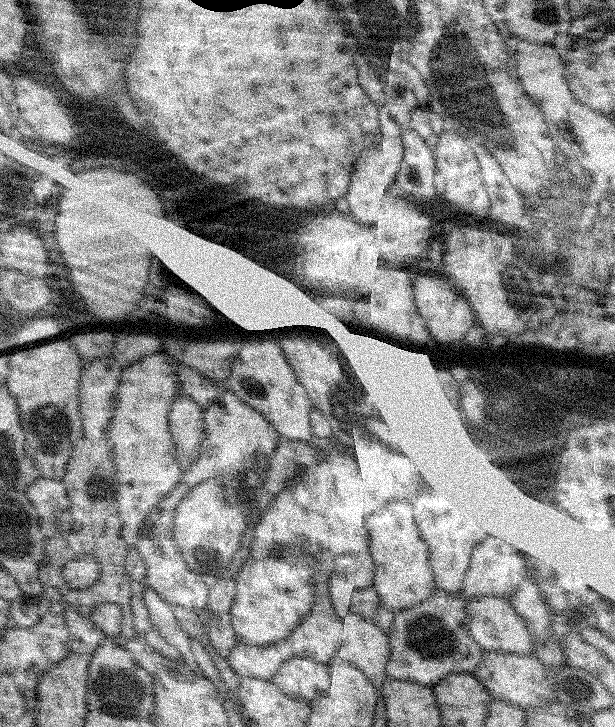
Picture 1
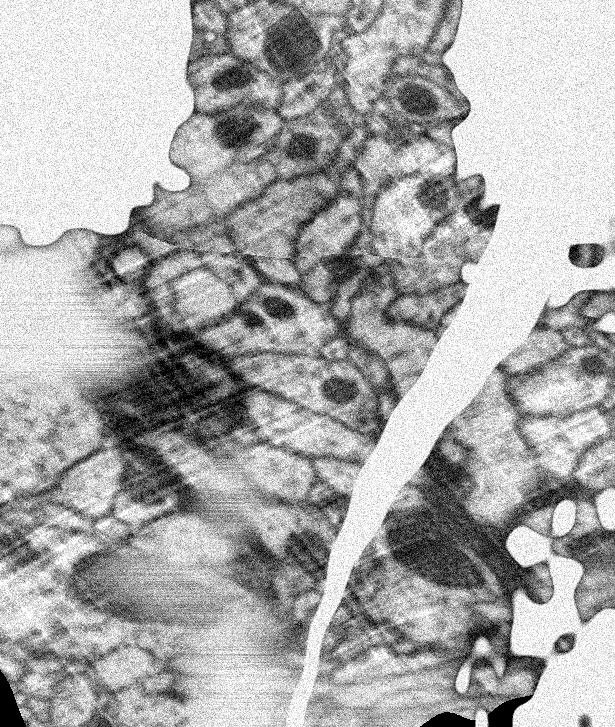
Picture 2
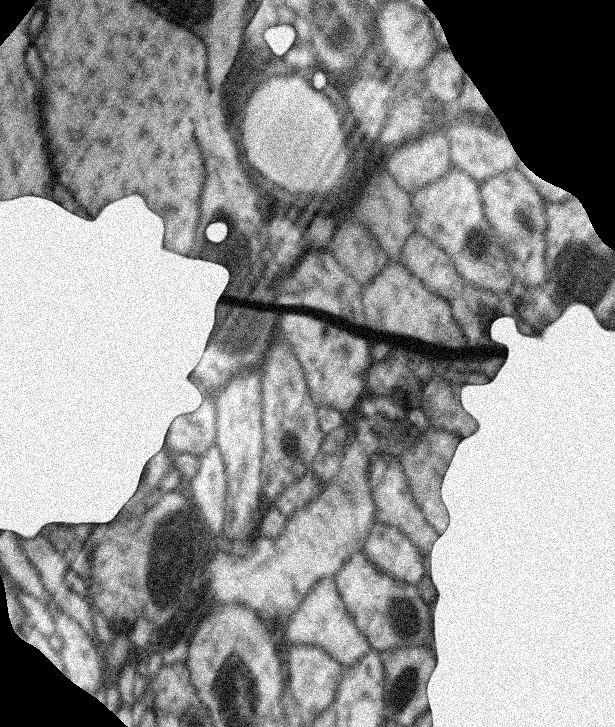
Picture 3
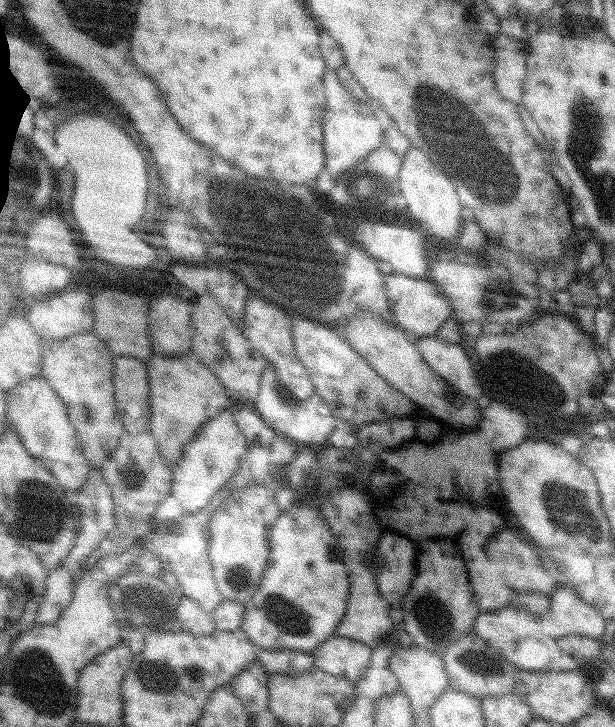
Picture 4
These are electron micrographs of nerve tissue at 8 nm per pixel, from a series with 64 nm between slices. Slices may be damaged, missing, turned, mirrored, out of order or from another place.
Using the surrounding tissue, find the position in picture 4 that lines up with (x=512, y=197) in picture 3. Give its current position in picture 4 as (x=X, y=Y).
(x=27, y=409)

